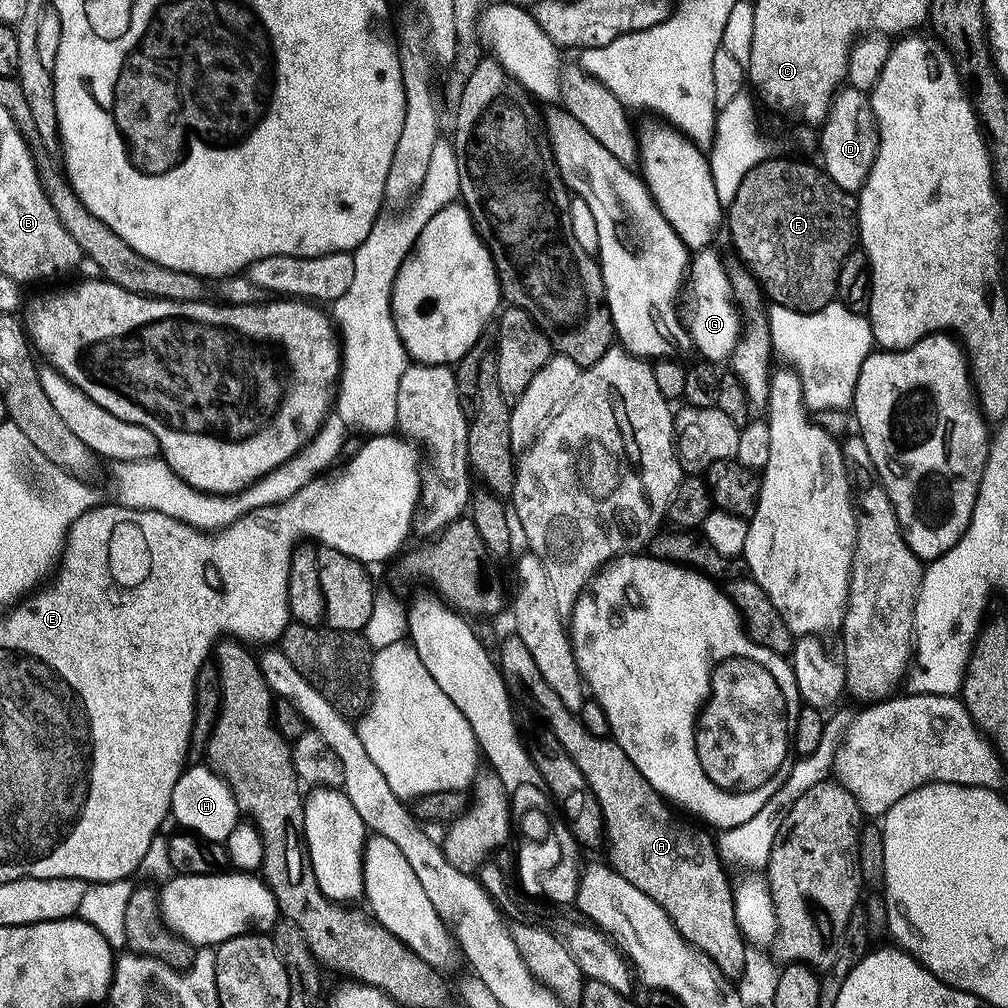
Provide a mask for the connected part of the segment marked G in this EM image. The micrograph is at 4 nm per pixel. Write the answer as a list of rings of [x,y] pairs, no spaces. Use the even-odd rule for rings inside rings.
[[[713,250],[697,251],[691,257],[686,273],[686,299],[682,304],[682,319],[692,340],[692,347],[708,362],[727,361],[742,335],[742,313],[732,299],[729,269]],[[688,296],[688,301],[687,300]]]

